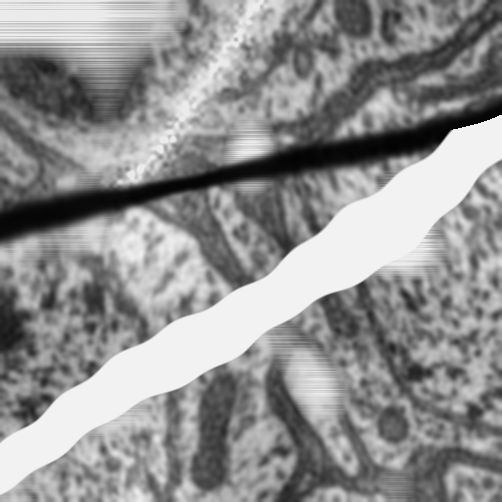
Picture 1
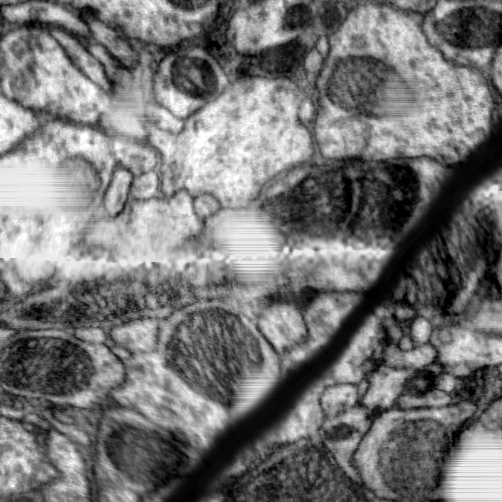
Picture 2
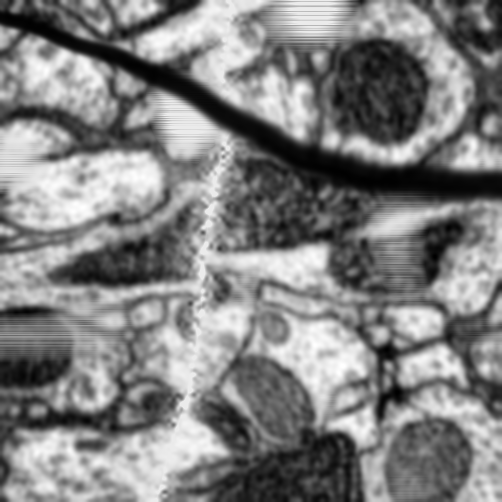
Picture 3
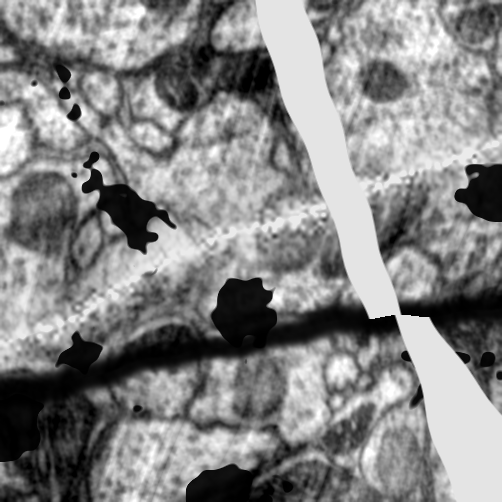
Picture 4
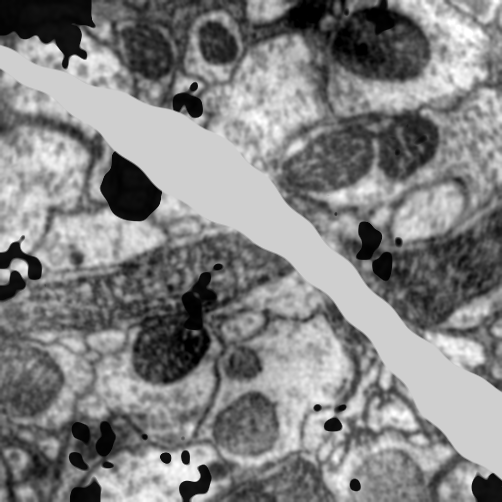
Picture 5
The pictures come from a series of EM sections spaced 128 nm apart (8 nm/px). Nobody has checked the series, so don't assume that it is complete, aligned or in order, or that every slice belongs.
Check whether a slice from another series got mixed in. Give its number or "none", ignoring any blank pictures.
1

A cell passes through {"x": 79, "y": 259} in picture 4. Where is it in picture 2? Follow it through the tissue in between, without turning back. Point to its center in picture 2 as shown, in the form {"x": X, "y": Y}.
{"x": 117, "y": 195}

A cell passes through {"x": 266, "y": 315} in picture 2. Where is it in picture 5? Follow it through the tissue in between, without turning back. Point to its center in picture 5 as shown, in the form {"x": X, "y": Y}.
{"x": 244, "y": 325}

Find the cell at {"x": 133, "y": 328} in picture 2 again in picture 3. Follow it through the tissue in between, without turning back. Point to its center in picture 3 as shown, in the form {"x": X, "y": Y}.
{"x": 145, "y": 314}

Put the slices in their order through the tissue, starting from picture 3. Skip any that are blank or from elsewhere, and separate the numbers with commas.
3, 5, 2, 4

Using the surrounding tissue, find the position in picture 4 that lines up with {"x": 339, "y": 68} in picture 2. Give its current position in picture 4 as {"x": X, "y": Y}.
{"x": 357, "y": 61}

